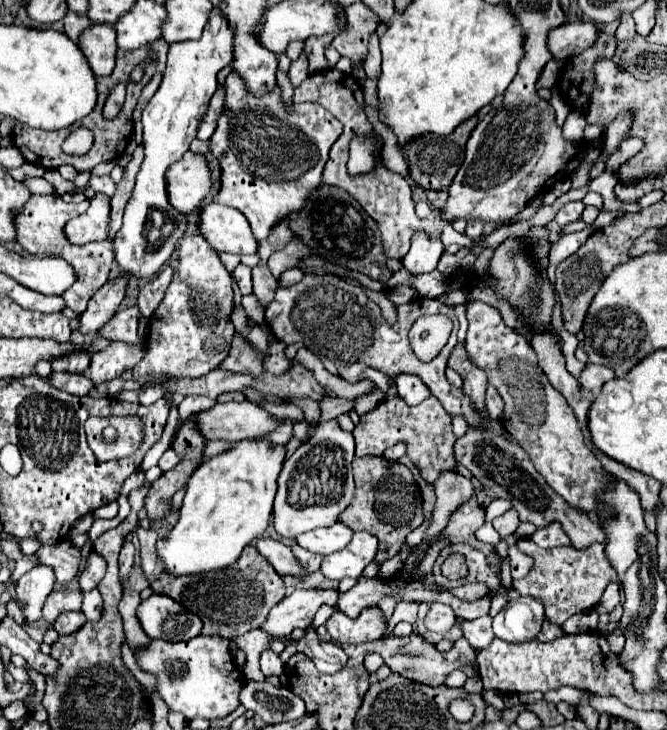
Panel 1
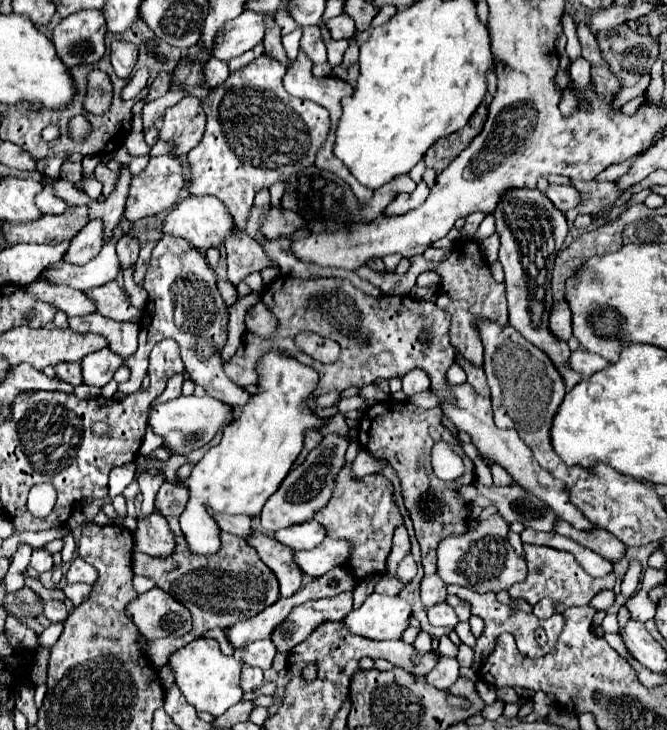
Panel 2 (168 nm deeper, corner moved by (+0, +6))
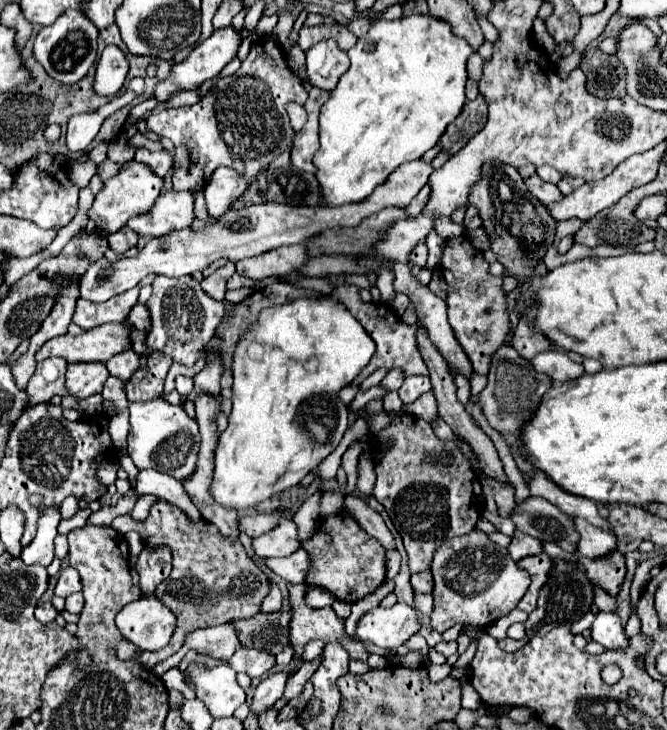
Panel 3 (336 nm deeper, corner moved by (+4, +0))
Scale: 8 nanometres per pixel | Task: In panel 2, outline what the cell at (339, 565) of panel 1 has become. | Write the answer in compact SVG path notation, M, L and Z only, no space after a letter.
M324 540L312 550L294 552L294 564L302 570L302 574L308 574L312 578L318 578L326 574L330 568L342 566L348 556L348 544L346 540Z

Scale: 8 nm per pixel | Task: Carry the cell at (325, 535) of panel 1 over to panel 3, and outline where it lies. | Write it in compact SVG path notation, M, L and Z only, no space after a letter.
M282 520L270 532L254 538L254 552L260 558L274 558L274 556L290 556L294 550L300 548L298 540L298 526L292 520Z

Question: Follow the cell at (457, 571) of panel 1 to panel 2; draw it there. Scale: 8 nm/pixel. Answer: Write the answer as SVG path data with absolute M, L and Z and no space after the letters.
M494 514L488 520L476 520L474 528L468 532L468 548L464 548L464 534L444 538L438 544L438 576L446 584L458 584L478 594L498 594L500 590L510 590L514 584L526 578L528 570L524 558L510 548L506 538L508 530L510 524L500 514Z

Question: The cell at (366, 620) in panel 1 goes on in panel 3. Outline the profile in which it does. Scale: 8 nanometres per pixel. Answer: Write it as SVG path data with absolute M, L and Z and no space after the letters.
M396 602L390 608L372 608L356 624L356 638L372 642L380 648L396 650L420 628L416 610L408 604Z

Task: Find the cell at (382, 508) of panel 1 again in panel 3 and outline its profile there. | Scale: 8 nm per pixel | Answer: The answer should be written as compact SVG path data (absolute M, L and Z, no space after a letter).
M346 510L320 518L316 532L302 542L302 548L314 560L306 584L326 588L342 602L356 602L372 594L386 580L386 550L376 538L368 536L368 532Z

